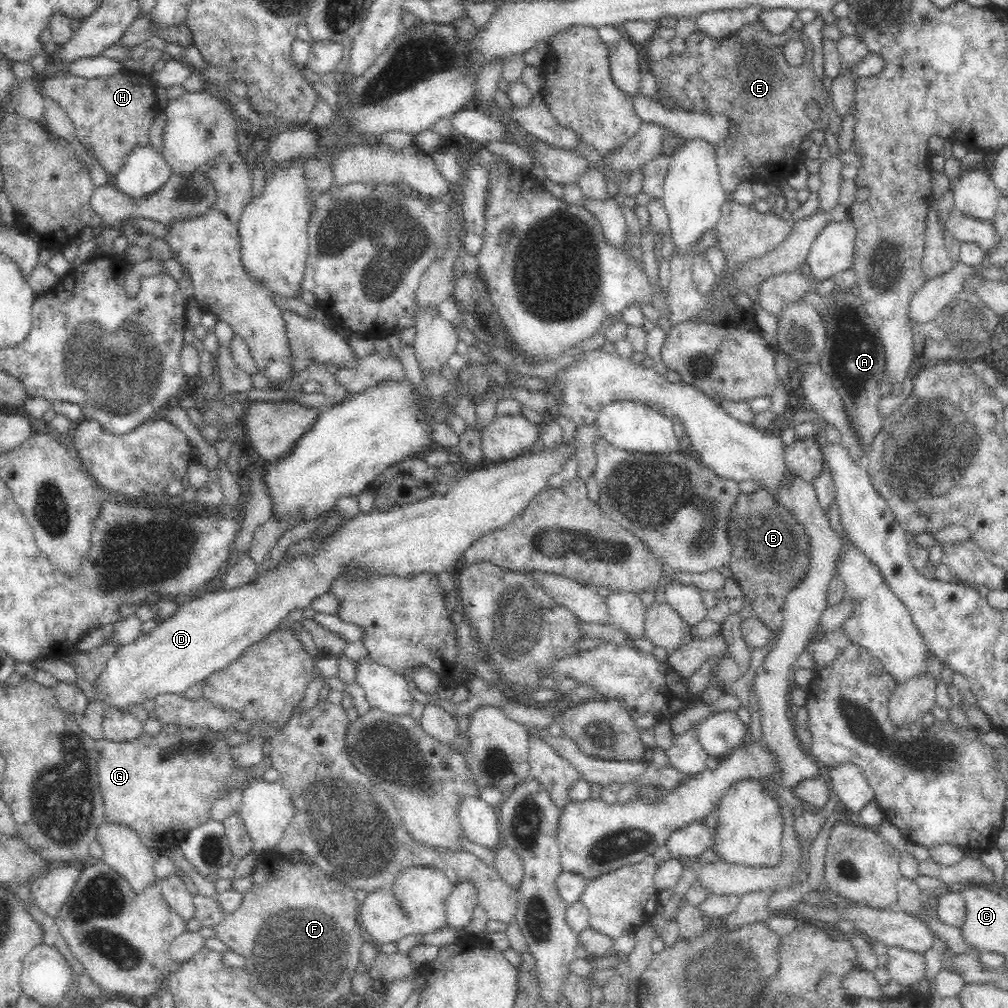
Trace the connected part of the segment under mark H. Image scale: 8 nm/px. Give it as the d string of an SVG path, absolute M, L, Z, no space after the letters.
M123 69L110 78L85 79L59 72L52 77L37 79L45 98L54 100L72 120L74 138L93 154L110 179L122 170L132 150L149 144L150 126L161 112L156 84L150 75Z

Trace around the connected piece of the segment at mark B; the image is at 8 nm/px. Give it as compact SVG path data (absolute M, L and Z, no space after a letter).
M762 488L748 495L740 492L735 498L726 522L726 535L732 547L727 566L732 572L733 579L743 594L746 594L746 598L755 605L754 616L772 632L778 632L783 623L784 604L788 594L808 576L810 570L812 549L806 526L800 523L791 511L780 505L772 492Z

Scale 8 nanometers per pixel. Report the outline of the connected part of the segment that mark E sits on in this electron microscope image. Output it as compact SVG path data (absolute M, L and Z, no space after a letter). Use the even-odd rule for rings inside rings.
M756 22L740 28L738 34L720 38L712 38L701 32L694 31L686 37L686 50L682 54L670 54L666 58L649 60L647 72L654 77L656 88L651 94L651 100L660 103L664 97L671 98L674 109L685 110L696 114L722 114L727 122L732 122L736 128L736 136L727 131L722 143L714 143L717 156L719 179L727 194L742 181L748 178L757 180L772 180L772 174L786 174L794 170L800 157L802 140L814 129L827 129L838 136L842 118L832 112L830 91L824 89L821 80L815 76L812 68L813 45L810 39L793 27L784 34L770 34ZM789 40L801 40L806 47L806 54L801 65L792 67L784 58L783 49ZM808 104L817 104L819 117L812 119L806 111Z

